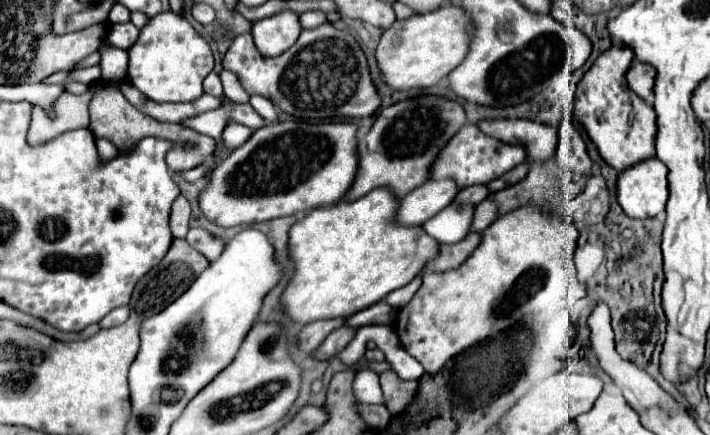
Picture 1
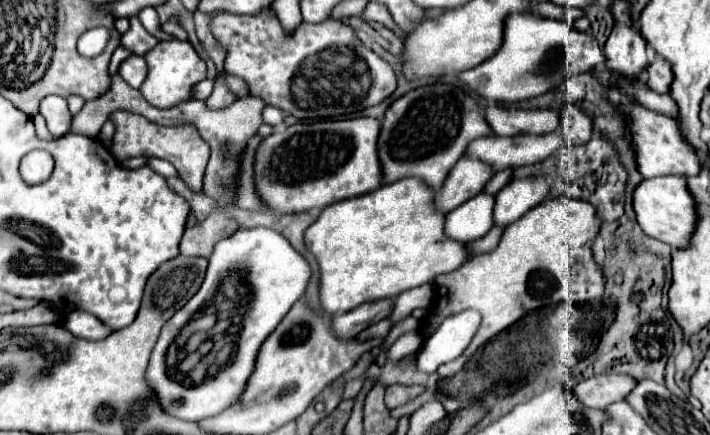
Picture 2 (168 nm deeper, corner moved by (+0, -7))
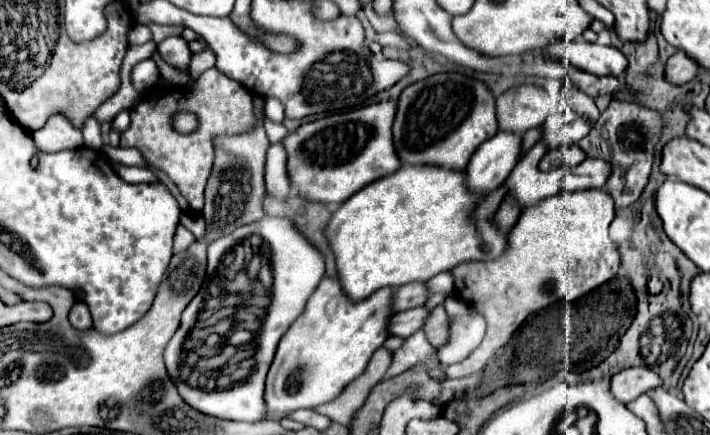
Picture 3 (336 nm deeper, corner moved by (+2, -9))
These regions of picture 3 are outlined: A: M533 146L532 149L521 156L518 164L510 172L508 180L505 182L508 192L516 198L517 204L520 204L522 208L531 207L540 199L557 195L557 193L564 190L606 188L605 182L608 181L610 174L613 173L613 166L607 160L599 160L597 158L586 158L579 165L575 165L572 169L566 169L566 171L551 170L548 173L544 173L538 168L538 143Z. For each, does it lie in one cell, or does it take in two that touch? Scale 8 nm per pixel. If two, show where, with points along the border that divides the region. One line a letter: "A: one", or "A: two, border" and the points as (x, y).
A: one

